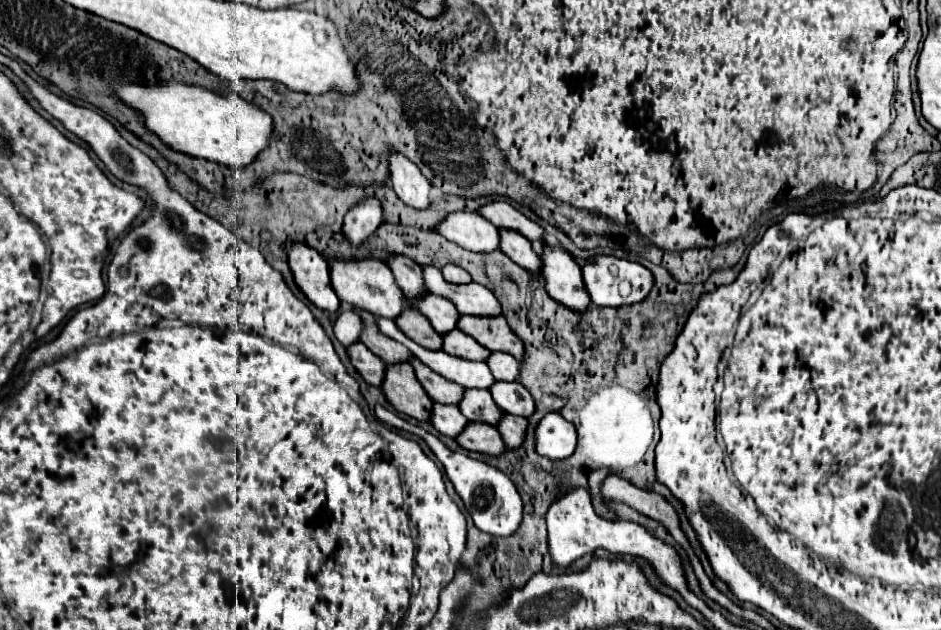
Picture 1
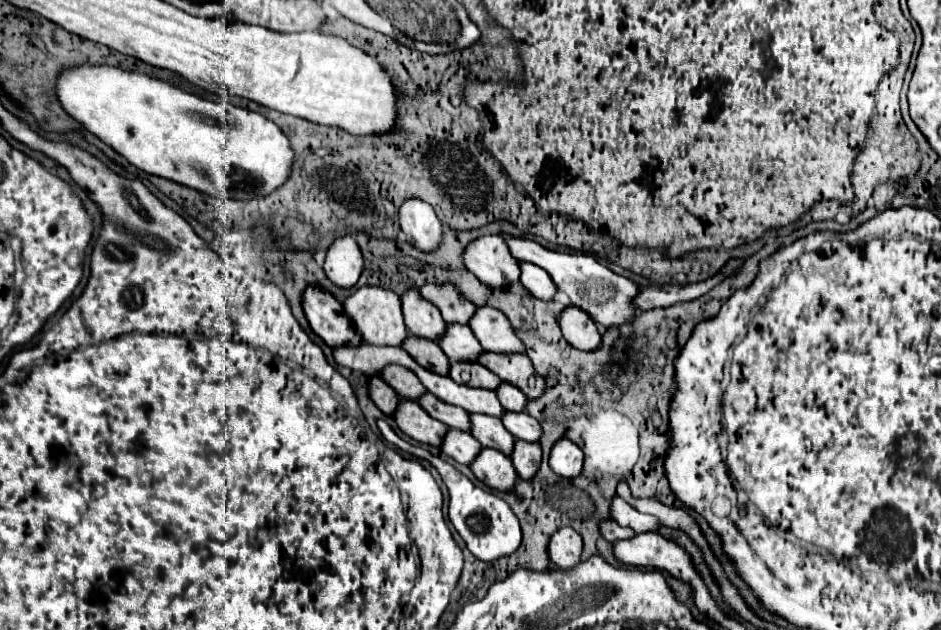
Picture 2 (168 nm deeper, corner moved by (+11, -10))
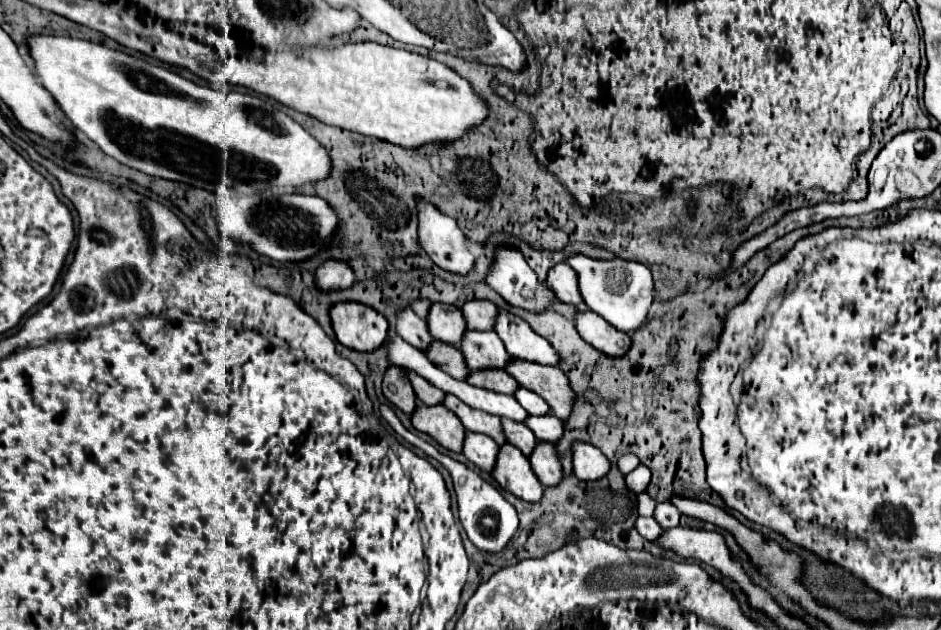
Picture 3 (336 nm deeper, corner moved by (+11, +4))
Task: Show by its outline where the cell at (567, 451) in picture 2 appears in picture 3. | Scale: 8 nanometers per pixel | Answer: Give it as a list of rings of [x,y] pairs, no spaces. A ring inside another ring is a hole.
[[[575,442],[573,444],[573,470],[579,480],[593,482],[609,474],[611,462],[599,448],[587,442]]]

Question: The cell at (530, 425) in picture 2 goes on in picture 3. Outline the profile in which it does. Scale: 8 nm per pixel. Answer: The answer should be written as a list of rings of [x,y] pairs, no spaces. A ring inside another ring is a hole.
[[[547,414],[545,418],[533,418],[529,416],[529,422],[525,422],[533,434],[541,440],[541,442],[551,442],[551,444],[557,444],[561,438],[563,438],[563,432],[565,432],[565,426],[559,418],[555,418],[553,414]]]

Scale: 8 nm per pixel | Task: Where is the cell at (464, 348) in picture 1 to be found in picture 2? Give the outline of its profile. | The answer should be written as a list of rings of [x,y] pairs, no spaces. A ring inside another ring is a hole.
[[[467,360],[451,364],[449,366],[449,376],[457,384],[467,384],[467,386],[477,386],[477,388],[489,388],[489,390],[495,390],[497,384],[501,384],[501,380],[499,380],[497,374],[493,374],[491,370],[487,370],[485,366],[481,366],[477,362],[467,362]]]

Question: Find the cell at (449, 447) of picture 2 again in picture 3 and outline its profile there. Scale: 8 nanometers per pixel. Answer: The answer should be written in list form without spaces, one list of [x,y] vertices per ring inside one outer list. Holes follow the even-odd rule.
[[[467,432],[465,444],[463,444],[463,454],[477,468],[491,474],[495,468],[499,446],[493,442],[493,438],[485,438],[483,434],[469,434]]]

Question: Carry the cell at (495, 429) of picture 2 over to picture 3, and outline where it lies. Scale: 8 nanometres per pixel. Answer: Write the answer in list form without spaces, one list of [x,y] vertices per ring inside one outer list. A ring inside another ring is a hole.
[[[503,418],[503,422],[505,422],[505,434],[509,434],[509,444],[521,448],[523,454],[531,456],[531,452],[533,452],[535,446],[539,444],[539,440],[535,438],[535,434],[533,434],[525,424],[509,422],[507,418]]]

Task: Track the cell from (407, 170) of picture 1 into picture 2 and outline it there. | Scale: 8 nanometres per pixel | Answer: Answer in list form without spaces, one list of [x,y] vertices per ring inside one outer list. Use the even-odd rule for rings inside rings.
[[[407,198],[399,206],[399,226],[403,238],[419,250],[435,250],[441,240],[441,222],[431,204]]]

